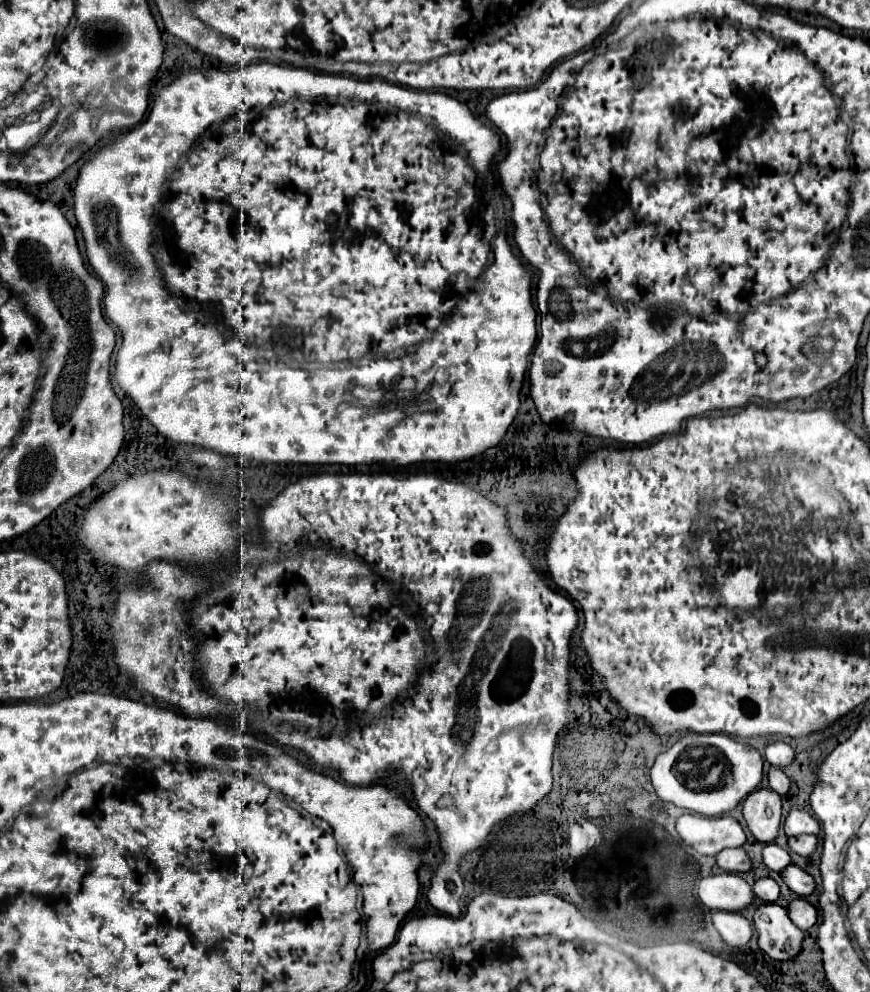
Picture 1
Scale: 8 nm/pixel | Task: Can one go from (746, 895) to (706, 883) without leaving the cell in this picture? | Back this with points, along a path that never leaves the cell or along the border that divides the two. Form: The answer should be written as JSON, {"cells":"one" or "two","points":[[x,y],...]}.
{"cells":"one","points":[[740,899]]}

